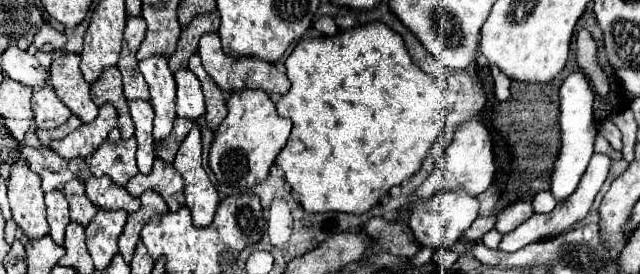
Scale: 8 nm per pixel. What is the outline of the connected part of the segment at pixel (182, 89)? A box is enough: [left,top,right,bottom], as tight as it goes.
[174,69,206,121]

